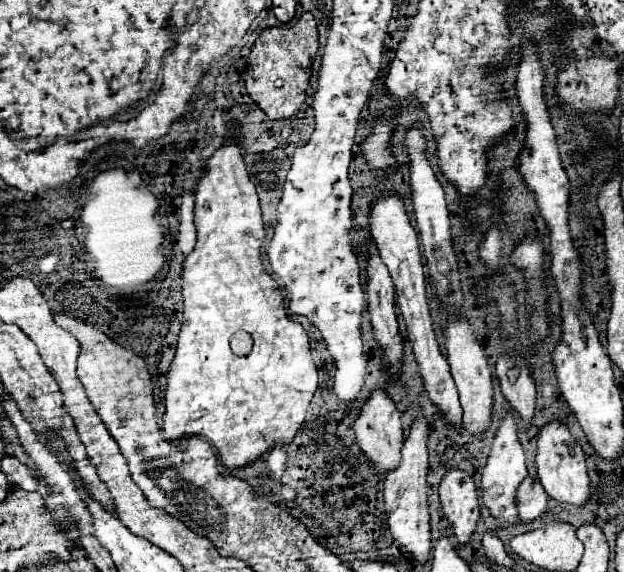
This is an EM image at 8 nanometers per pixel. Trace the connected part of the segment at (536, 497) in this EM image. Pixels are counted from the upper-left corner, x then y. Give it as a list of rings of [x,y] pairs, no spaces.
[[[527,475],[523,479],[523,483],[519,483],[517,495],[515,495],[519,519],[531,521],[531,519],[539,517],[547,509],[547,501],[549,501],[549,497],[537,479]]]

